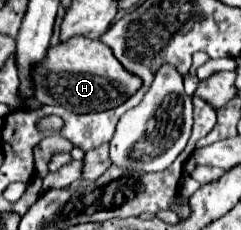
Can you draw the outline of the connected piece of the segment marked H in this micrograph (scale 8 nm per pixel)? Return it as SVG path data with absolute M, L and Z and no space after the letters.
M74 36L66 42L50 46L44 60L36 62L30 72L34 98L42 104L64 106L70 112L102 112L126 102L140 86L140 80L128 74L114 58L112 50L100 40Z

